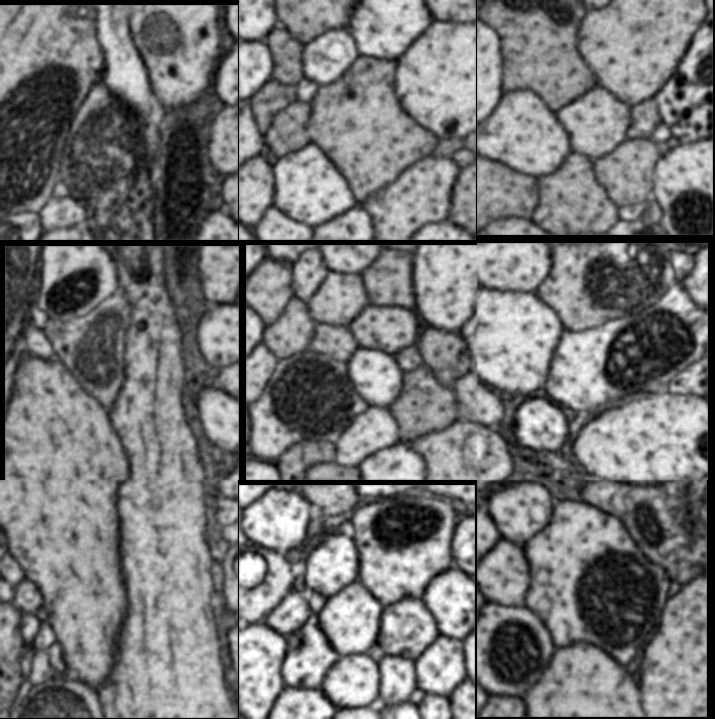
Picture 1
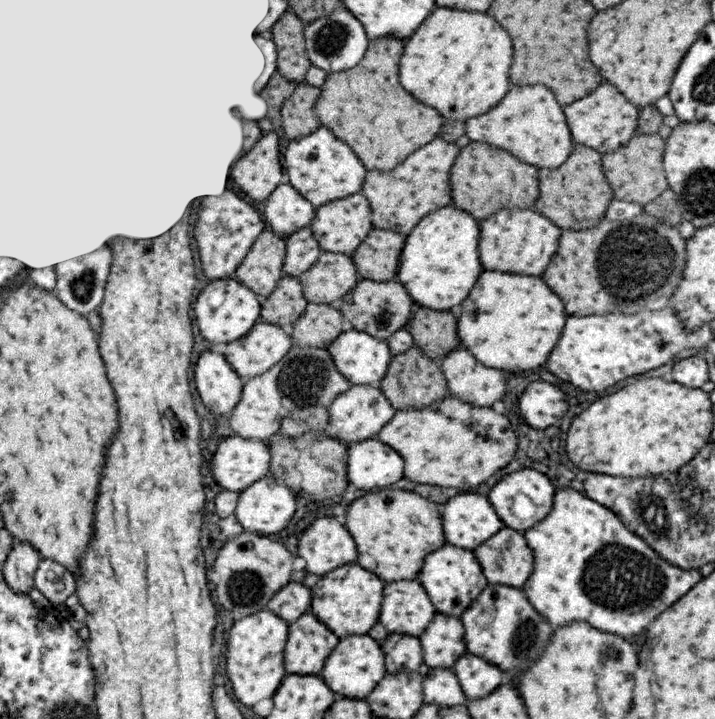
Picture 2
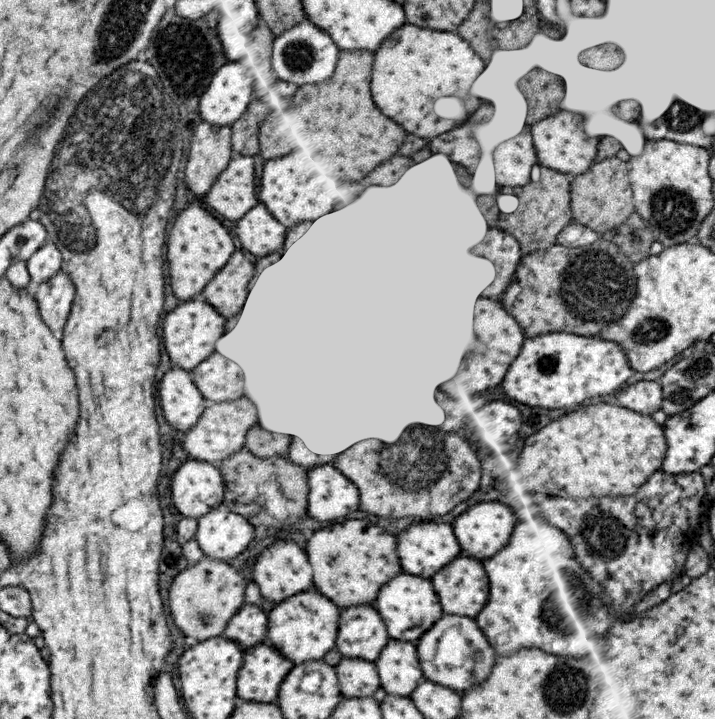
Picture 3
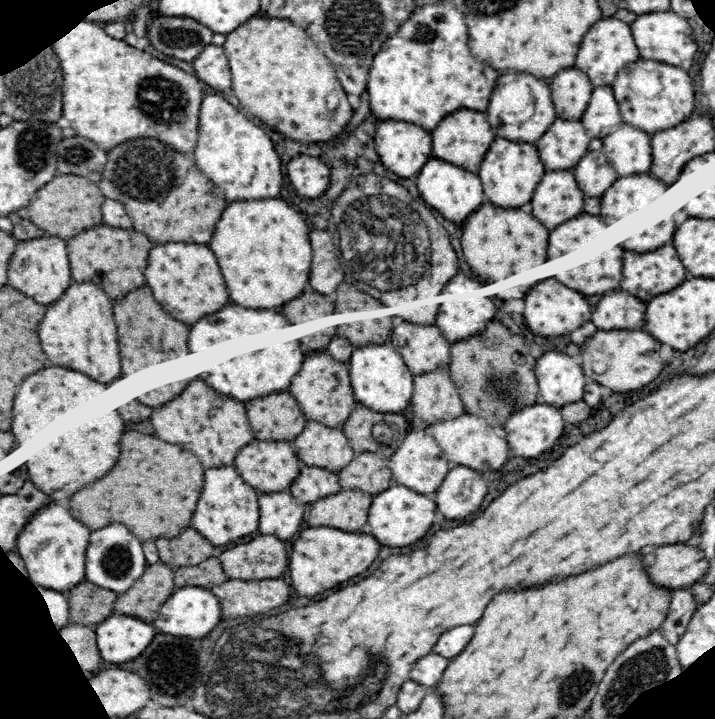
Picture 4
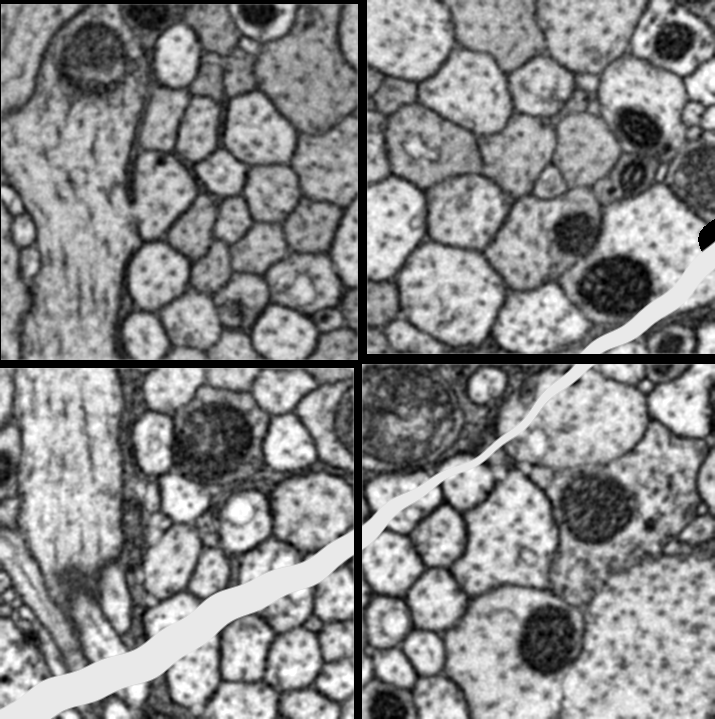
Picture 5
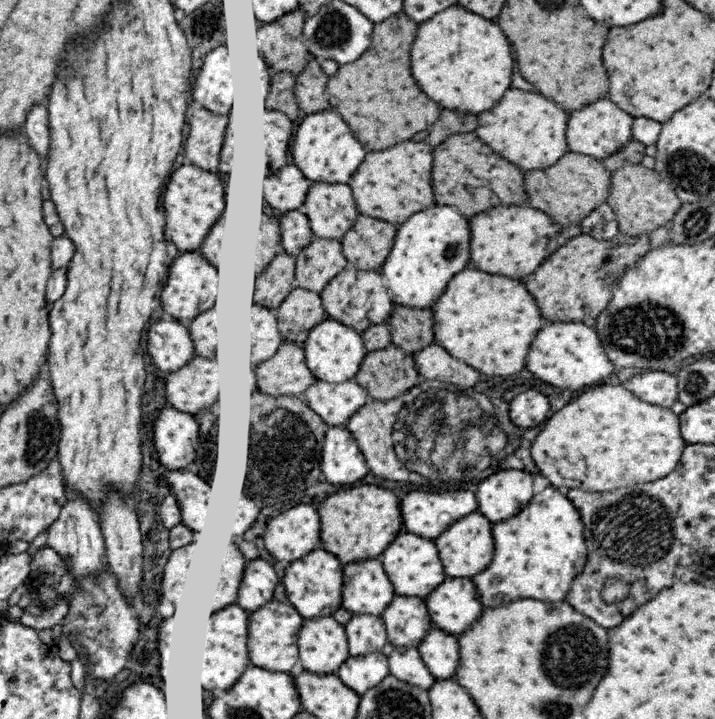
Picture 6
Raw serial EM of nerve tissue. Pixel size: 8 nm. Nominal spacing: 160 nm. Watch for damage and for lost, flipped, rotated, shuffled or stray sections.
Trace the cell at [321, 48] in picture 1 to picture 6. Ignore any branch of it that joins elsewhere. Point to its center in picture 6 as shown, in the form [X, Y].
[338, 32]

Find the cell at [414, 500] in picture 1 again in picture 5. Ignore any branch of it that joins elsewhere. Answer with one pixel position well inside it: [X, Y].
[309, 511]

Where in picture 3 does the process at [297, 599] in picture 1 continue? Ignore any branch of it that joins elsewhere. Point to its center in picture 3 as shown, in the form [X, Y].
[248, 628]

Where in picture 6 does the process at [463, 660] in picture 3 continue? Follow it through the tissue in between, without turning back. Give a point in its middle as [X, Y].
[454, 605]

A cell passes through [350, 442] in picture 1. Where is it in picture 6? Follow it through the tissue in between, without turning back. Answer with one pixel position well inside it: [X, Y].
[335, 404]

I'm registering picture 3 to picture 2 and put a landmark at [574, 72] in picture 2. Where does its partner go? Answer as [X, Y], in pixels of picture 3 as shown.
[547, 96]

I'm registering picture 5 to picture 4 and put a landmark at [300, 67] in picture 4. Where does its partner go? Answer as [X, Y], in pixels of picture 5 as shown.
[588, 440]

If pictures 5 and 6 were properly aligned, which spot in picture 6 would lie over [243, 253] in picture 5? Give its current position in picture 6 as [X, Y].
[310, 273]

